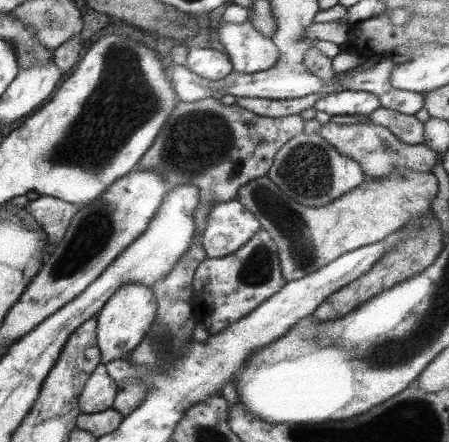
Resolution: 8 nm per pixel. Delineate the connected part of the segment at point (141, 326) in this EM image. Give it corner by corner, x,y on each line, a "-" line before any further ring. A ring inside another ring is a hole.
126,283
120,287
103,305
96,315
96,344
99,363
105,365
133,351
155,321
157,302
153,292
138,283

